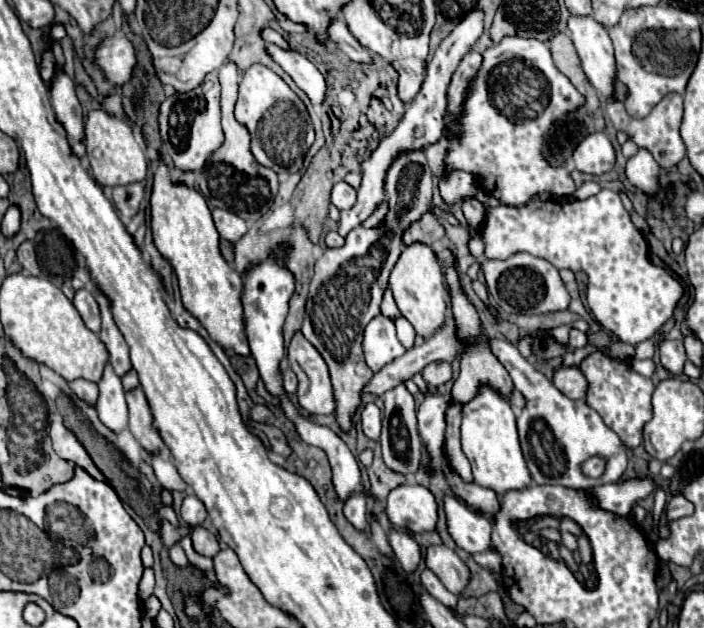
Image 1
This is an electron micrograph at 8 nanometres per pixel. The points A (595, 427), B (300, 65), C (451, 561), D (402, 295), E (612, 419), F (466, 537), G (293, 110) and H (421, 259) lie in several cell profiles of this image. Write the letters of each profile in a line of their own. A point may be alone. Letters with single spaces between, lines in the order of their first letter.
A
B
C
D H
E
F
G

